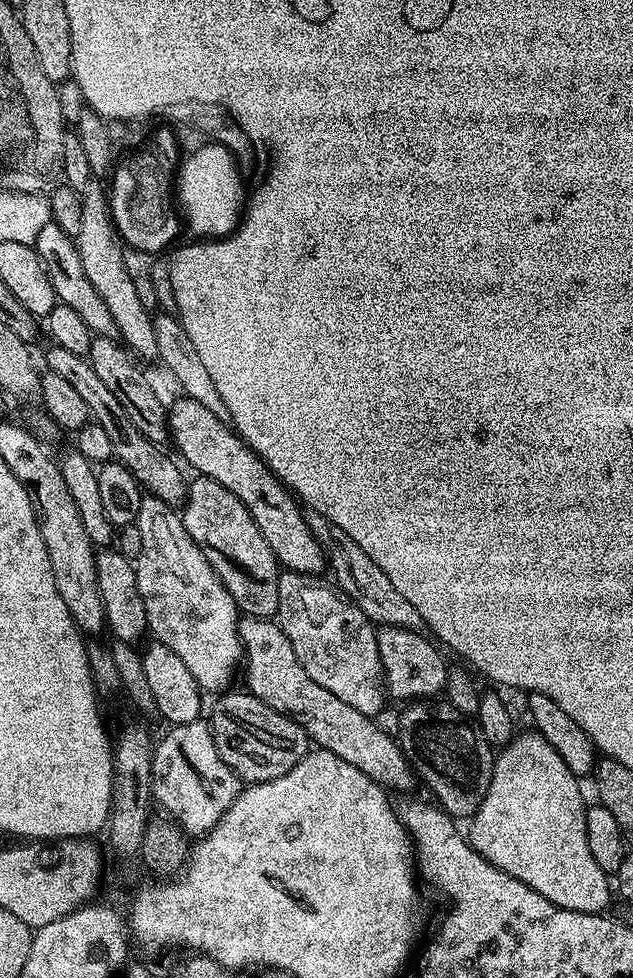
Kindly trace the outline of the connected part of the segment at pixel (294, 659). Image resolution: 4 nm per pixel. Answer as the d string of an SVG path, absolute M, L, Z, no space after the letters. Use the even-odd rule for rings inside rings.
M241 615L240 644L244 648L242 680L244 676L245 682L248 683L247 691L252 693L254 698L293 719L316 748L324 748L328 752L338 754L342 762L358 766L362 774L369 776L381 788L397 788L398 791L404 792L400 794L411 793L408 791L412 788L414 768L401 750L397 737L391 731L383 732L373 717L358 714L354 706L346 706L342 698L334 698L330 690L318 686L318 682L314 682L314 678L306 674L302 662L298 662L298 654L294 654L290 638L286 638L275 619Z

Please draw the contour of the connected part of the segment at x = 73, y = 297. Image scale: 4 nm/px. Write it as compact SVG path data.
M49 222L39 231L34 247L50 278L50 286L54 286L57 301L70 306L70 310L77 311L82 317L82 322L86 322L86 326L93 334L115 337L117 330L114 318L110 316L102 297L94 290L93 283L86 278L86 273L82 270L82 260L79 258L75 239L68 236L66 230L62 230L62 226Z

